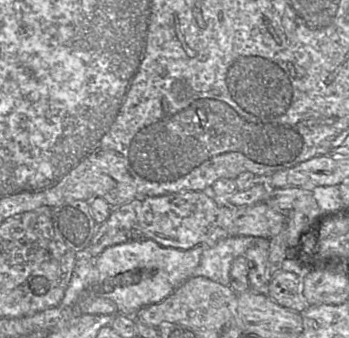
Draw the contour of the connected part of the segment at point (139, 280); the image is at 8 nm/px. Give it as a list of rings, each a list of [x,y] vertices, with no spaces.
[[[151,239],[109,246],[94,260],[97,280],[87,289],[87,294],[108,298],[116,304],[117,313],[133,316],[143,307],[160,303],[192,277],[204,250],[203,245],[188,250],[162,247]]]

